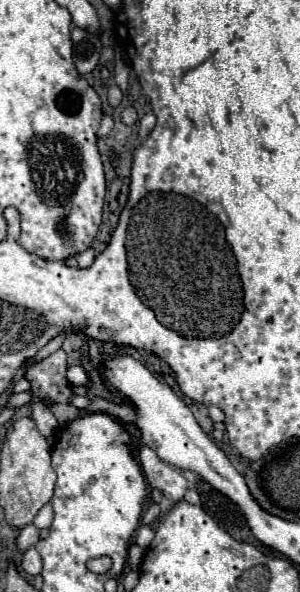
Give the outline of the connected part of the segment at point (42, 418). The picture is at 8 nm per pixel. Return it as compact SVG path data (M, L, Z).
M44 402L32 404L32 420L36 422L36 426L38 426L42 436L46 436L46 438L54 436L56 428L58 428L58 422L56 422L54 414L50 412L50 408Z

